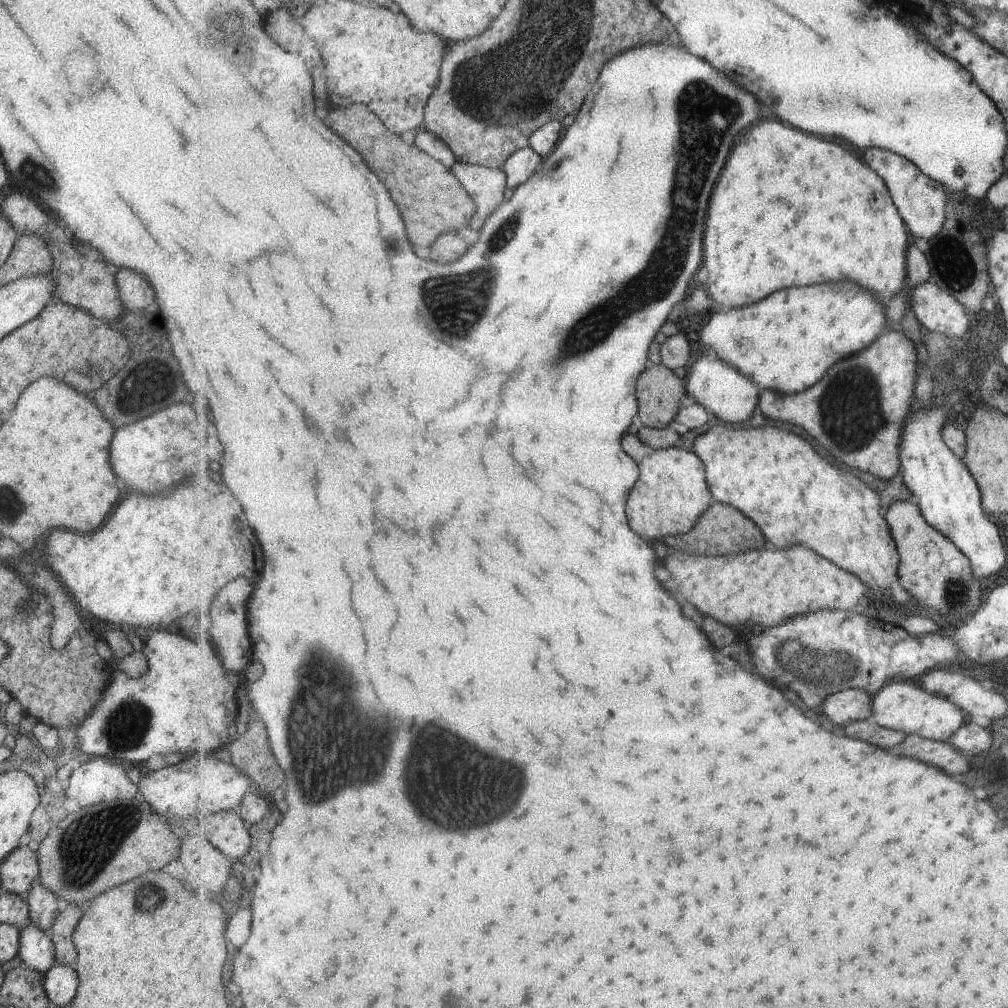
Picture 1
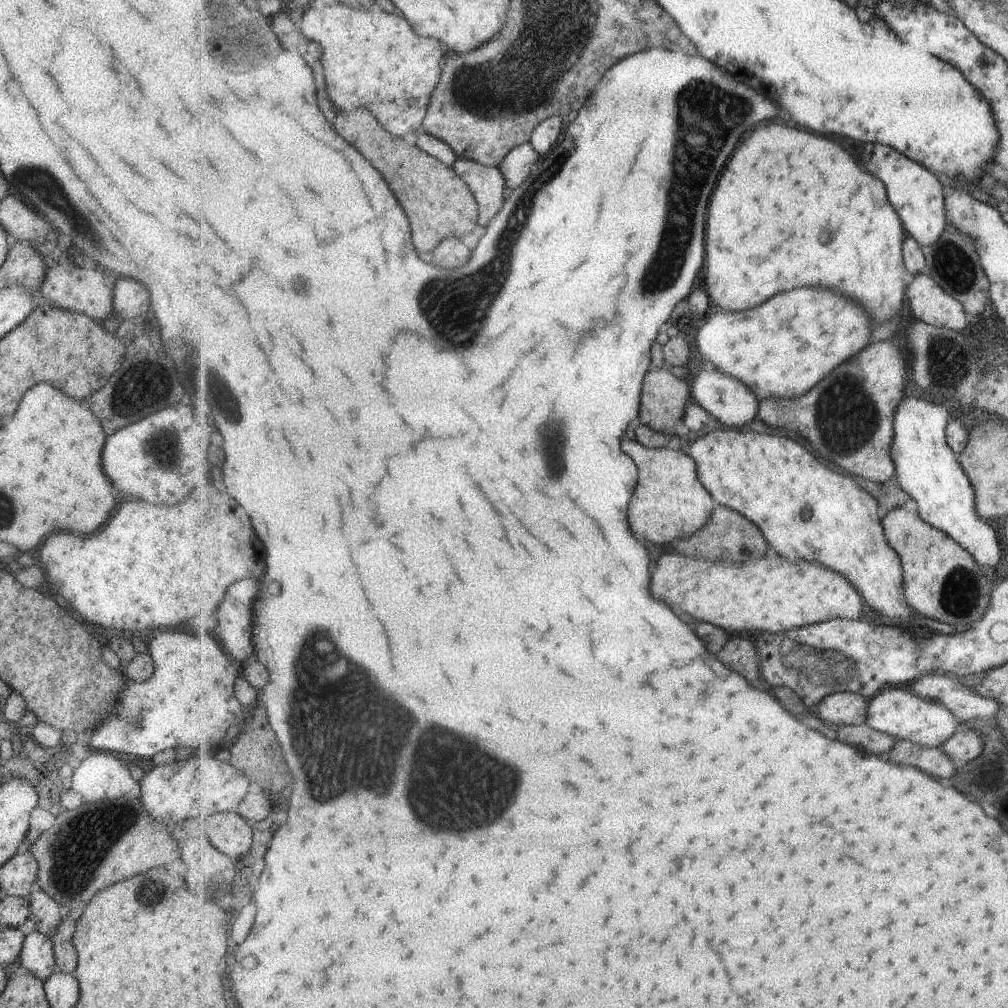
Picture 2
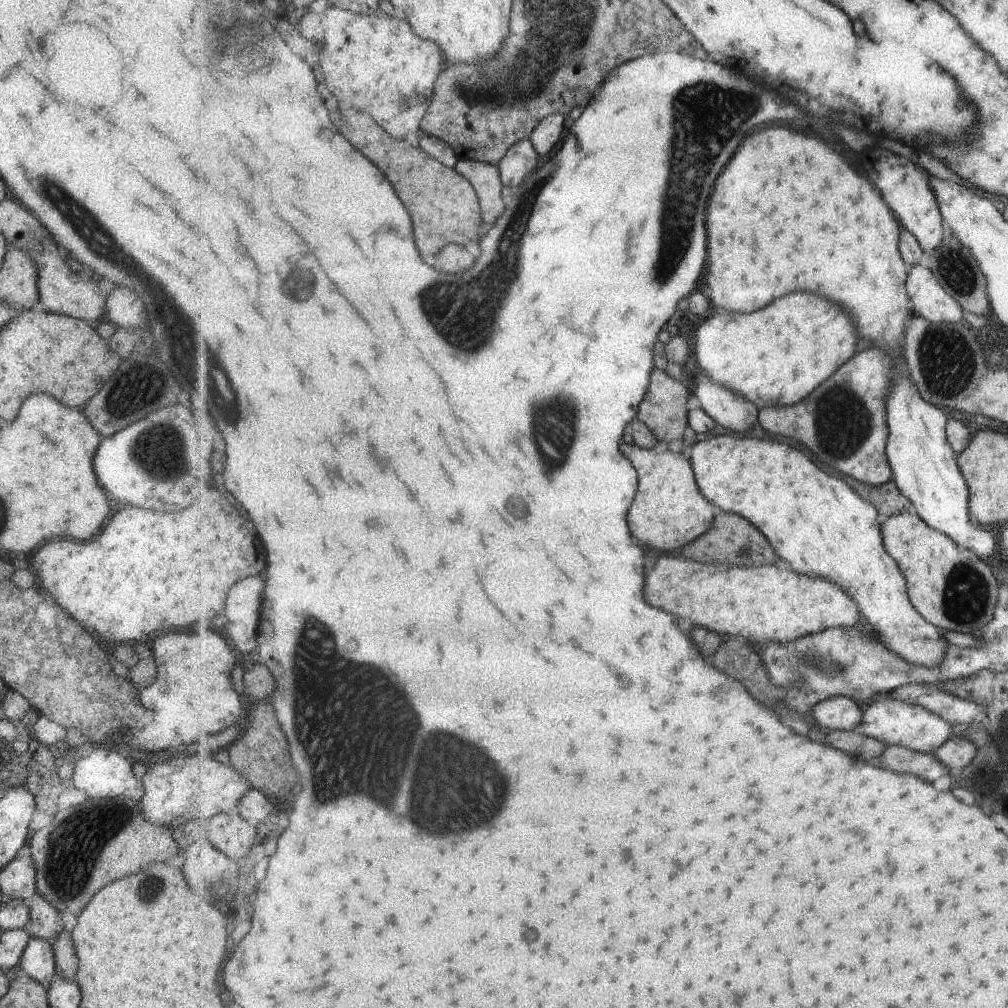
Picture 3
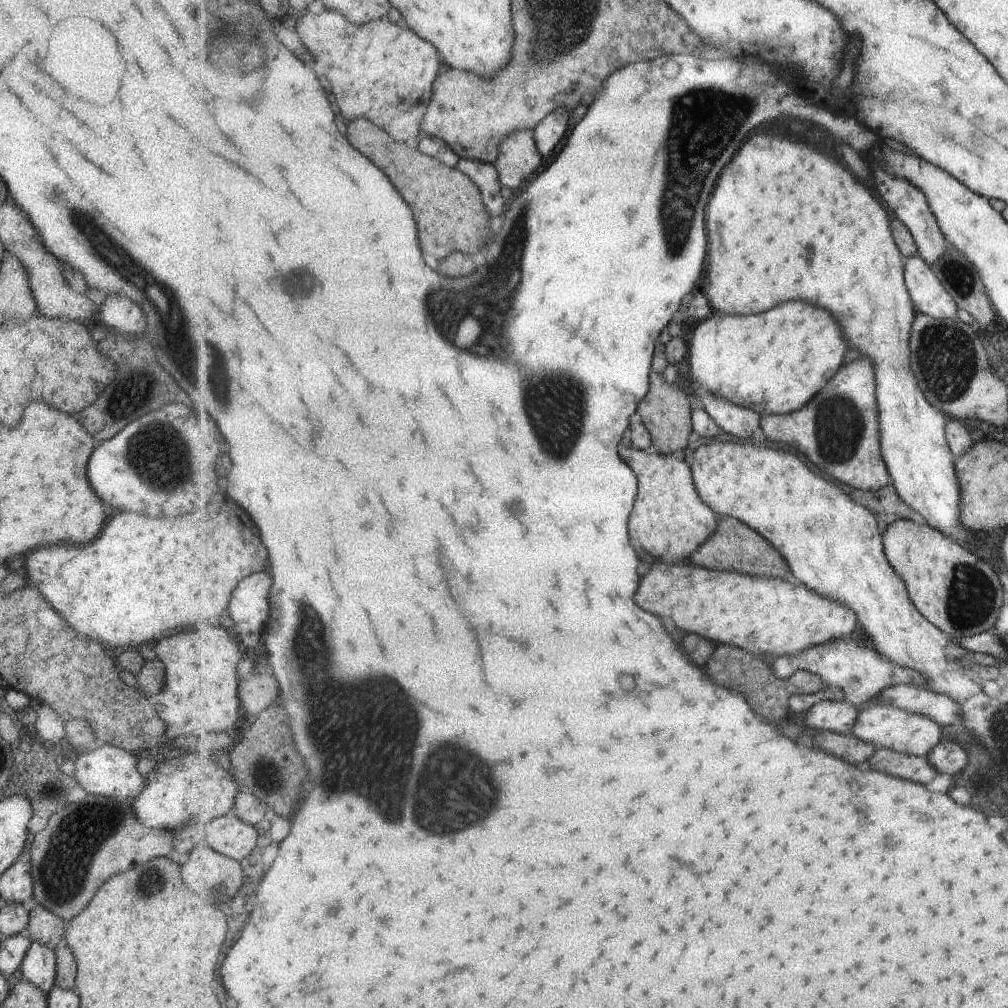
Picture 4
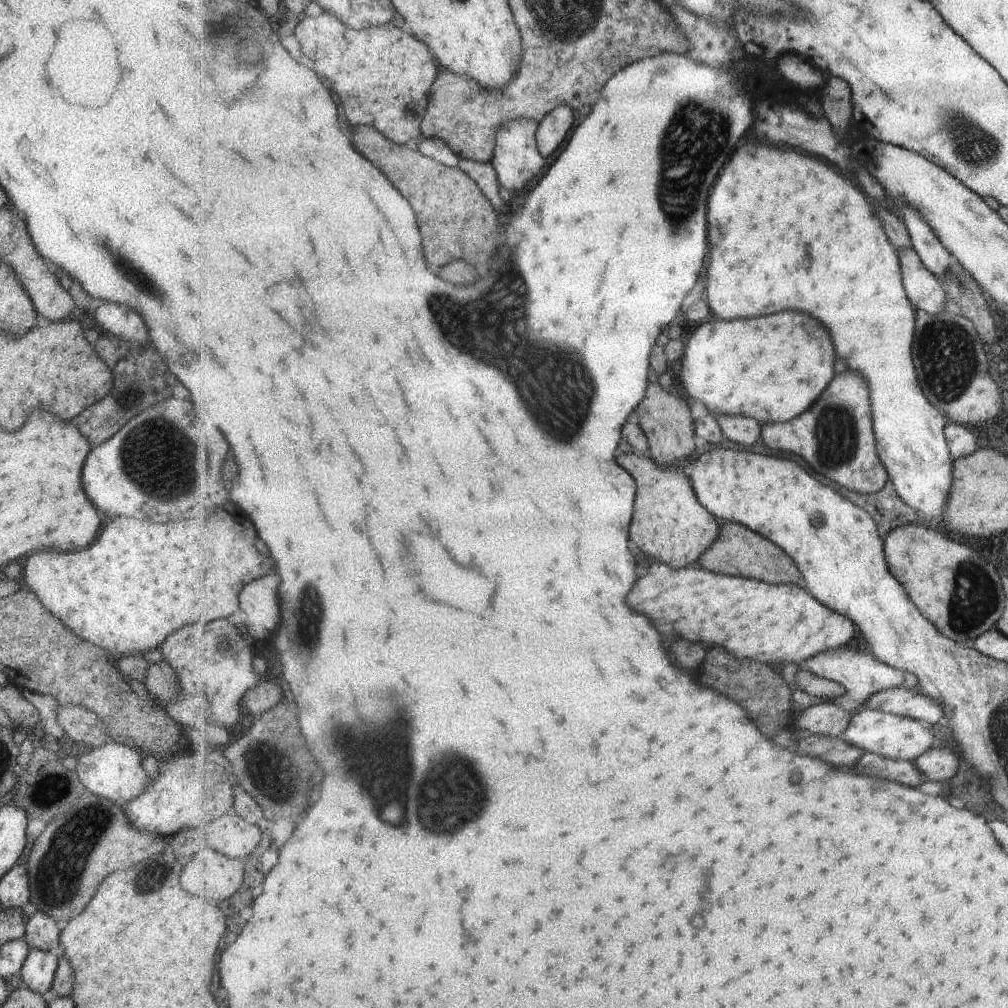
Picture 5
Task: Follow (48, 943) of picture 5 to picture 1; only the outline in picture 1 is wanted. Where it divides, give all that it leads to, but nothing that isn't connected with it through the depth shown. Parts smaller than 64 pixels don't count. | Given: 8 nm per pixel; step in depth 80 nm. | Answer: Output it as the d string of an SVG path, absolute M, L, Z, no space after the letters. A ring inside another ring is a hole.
M33 883L24 897L28 906L30 924L47 932L59 914L56 896L39 883Z

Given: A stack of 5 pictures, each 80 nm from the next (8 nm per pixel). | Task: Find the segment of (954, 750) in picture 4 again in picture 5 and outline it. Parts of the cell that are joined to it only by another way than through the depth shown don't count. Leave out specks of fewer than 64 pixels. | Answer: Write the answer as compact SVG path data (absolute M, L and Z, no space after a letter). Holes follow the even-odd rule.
M934 747L923 756L920 756L917 760L914 760L914 763L927 777L927 781L933 782L949 782L951 778L957 774L957 770L959 770L959 758L955 756L953 750L949 750L947 747Z

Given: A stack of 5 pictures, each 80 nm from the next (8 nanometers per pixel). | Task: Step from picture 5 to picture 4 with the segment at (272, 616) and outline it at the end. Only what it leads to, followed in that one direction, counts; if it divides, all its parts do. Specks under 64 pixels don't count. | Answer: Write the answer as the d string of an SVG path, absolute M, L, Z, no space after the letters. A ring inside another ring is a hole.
M255 574L243 580L231 598L231 616L237 620L239 640L249 653L263 638L263 630L272 616L269 590L273 586L271 574Z

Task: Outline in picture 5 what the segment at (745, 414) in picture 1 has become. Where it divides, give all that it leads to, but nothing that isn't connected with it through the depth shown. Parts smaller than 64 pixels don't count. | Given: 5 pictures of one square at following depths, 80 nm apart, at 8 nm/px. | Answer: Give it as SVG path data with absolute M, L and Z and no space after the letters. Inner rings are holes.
M715 415L726 437L740 446L753 446L762 434L762 424L745 415Z

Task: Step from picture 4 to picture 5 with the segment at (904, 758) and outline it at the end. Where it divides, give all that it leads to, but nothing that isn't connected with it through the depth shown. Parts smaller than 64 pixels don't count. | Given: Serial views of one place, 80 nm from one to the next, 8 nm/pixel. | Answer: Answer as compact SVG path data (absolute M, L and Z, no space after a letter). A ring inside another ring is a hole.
M865 753L853 768L849 768L849 771L859 776L869 775L895 781L916 789L927 781L927 777L917 768L914 761L896 761L875 753Z

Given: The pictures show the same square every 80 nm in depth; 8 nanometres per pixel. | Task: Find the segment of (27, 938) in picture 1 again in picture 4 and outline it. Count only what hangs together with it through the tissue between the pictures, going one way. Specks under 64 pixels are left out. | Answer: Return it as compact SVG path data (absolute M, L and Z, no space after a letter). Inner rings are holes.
M30 943L18 969L25 980L47 994L55 985L54 964L54 949L39 943Z

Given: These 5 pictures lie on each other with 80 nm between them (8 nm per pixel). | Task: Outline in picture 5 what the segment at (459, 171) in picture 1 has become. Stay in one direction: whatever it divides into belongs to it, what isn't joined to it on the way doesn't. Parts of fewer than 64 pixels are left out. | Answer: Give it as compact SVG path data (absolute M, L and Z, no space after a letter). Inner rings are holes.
M462 158L458 167L469 174L483 188L483 194L491 200L491 204L495 208L503 206L505 202L503 202L503 198L499 194L499 188L501 188L500 180L495 167L491 163Z

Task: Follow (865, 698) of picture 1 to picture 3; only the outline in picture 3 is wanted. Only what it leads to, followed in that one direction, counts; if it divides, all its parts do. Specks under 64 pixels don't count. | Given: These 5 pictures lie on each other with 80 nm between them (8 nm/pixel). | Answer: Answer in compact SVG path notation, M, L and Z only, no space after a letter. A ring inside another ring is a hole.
M831 697L816 704L812 709L816 726L825 726L830 730L855 732L861 724L863 707L847 697Z

